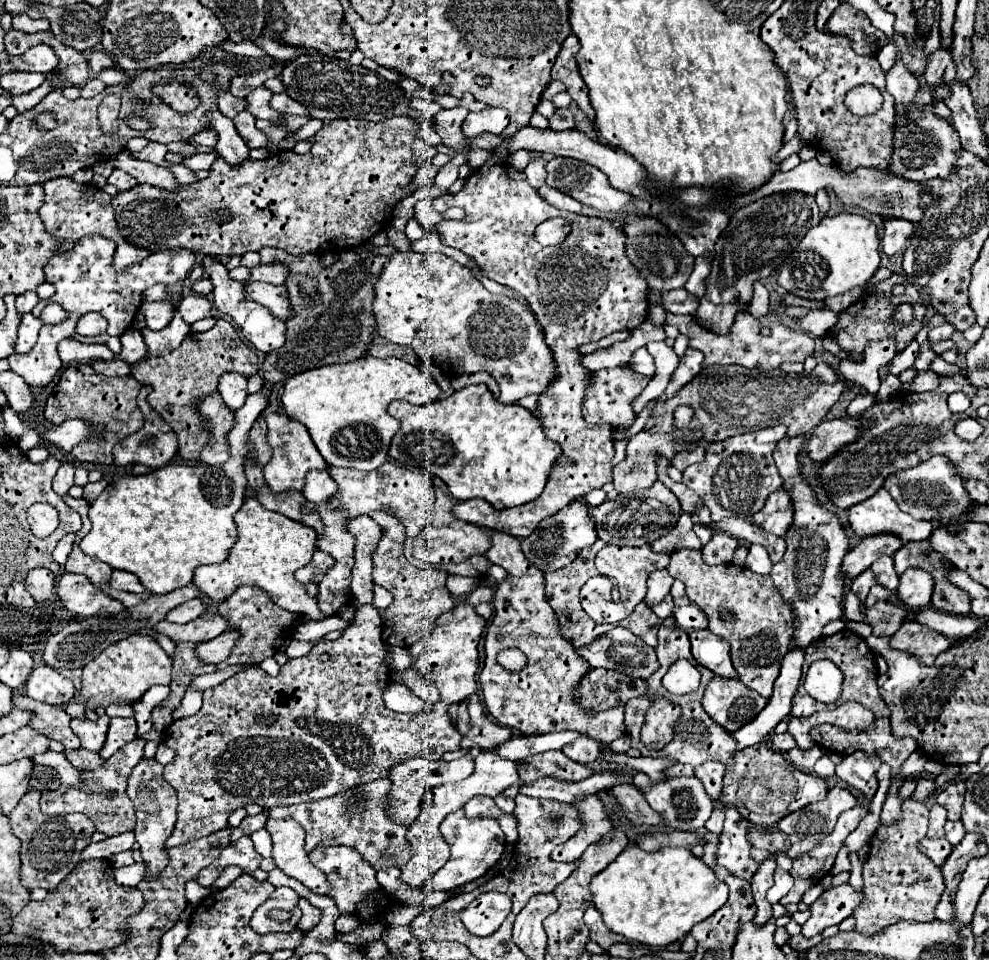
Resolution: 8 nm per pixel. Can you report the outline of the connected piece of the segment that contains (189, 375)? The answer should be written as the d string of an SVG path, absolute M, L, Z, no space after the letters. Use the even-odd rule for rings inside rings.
M217 319L215 327L207 333L189 333L181 347L167 355L145 357L131 365L131 375L139 383L147 383L153 387L147 401L177 433L179 455L185 463L197 463L201 459L203 447L211 441L211 431L203 415L197 411L197 403L205 395L217 391L219 377L229 371L251 377L259 373L259 357L251 347L243 343L235 327L225 319Z

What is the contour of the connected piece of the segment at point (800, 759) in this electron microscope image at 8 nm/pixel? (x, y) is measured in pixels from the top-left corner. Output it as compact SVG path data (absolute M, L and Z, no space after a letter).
M815 745L815 747L807 749L807 751L801 751L799 747L795 747L795 749L791 749L787 755L789 755L789 761L791 761L793 767L797 767L797 769L809 773L809 771L813 771L815 761L817 761L823 753L827 753L827 751L823 751L821 747Z

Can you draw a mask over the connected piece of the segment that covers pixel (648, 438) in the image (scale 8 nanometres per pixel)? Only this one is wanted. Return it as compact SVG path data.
M639 433L627 443L627 457L613 469L613 483L619 493L631 493L635 489L651 487L657 481L657 469L653 455L663 453L669 461L673 453L681 449L675 445L673 435Z

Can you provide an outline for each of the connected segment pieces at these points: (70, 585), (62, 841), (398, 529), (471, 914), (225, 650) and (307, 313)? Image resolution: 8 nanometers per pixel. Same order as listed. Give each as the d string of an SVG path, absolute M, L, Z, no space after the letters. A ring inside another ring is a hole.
M63 573L57 583L57 595L69 611L81 617L119 615L121 611L127 611L117 599L111 599L105 593L101 593L83 575Z
M27 791L19 805L9 813L13 833L21 839L21 883L27 889L57 887L79 861L79 851L91 843L91 833L95 831L93 823L81 815L71 813L63 817L45 817L39 811L41 791Z
M371 511L369 513L377 525L383 529L383 535L379 539L379 545L375 549L375 561L373 561L373 581L377 585L383 585L389 589L395 597L393 605L383 615L383 641L385 645L399 645L399 647L411 647L423 635L427 635L437 617L453 609L451 593L445 587L447 573L437 569L417 569L403 557L403 545L405 545L405 527L401 521L389 513L383 511Z
M485 893L479 895L471 905L467 905L461 911L461 921L473 935L487 937L493 931L497 931L497 927L501 925L501 921L507 917L509 911L511 911L511 901L507 895Z
M231 629L231 631L225 631L225 633L221 633L219 637L215 637L211 641L197 643L195 645L197 657L203 663L221 663L223 659L227 659L227 655L233 649L233 643L237 641L237 637L239 637L239 633L235 629Z
M263 247L259 255L273 255L277 261L289 265L289 279L285 281L285 287L293 311L293 317L287 319L287 343L281 349L265 355L265 385L275 385L291 375L321 365L347 363L367 355L373 337L377 337L377 325L371 311L373 291L377 275L381 275L381 267L385 267L389 257L377 255L361 259L355 253L341 253L337 263L323 267L317 255L293 257L287 251L273 247Z

